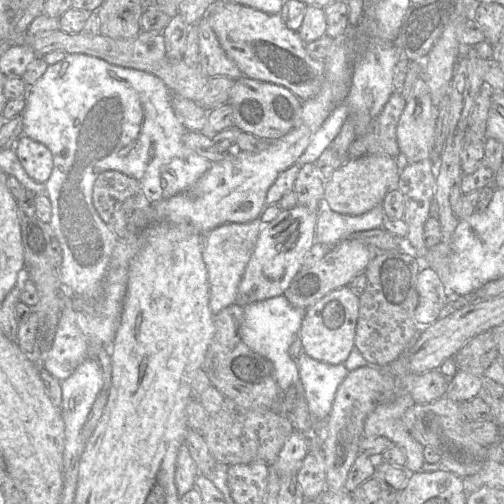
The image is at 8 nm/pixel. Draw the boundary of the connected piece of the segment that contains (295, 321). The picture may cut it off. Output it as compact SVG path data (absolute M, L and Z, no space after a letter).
M284 295L254 302L243 307L244 319L239 329L239 334L249 348L269 359L275 369L276 381L283 391L300 381L297 362L289 355L289 348L299 335L304 319L304 310L290 305Z

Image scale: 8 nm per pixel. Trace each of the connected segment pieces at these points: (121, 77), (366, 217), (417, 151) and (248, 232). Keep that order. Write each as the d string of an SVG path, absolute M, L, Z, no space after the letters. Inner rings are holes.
M80 53L67 54L62 61L48 65L43 76L33 86L28 86L28 94L25 98L26 106L21 114L23 116L23 135L44 144L53 156L53 170L48 181L45 183L46 196L49 198L52 207L49 224L53 236L58 240L62 249L62 264L60 267L61 282L73 296L82 296L85 298L98 298L100 296L100 290L112 251L119 240L117 235L101 219L93 205L94 183L102 172L114 170L135 178L140 183L146 198L152 204L155 204L191 187L212 165L212 162L208 159L199 156L183 145L181 138L186 129L174 113L171 103L172 94L172 91L166 84L153 74L113 65L103 59Z
M383 205L361 215L347 215L322 208L318 213L315 240L334 247L352 234L383 227L386 219Z
M419 77L397 125L397 143L400 153L407 163L419 162L427 158L432 159L437 117L438 107L432 103L426 82Z
M260 218L249 223L228 223L204 235L202 256L207 268L209 305L213 315L218 314L237 299L238 286L263 227Z

